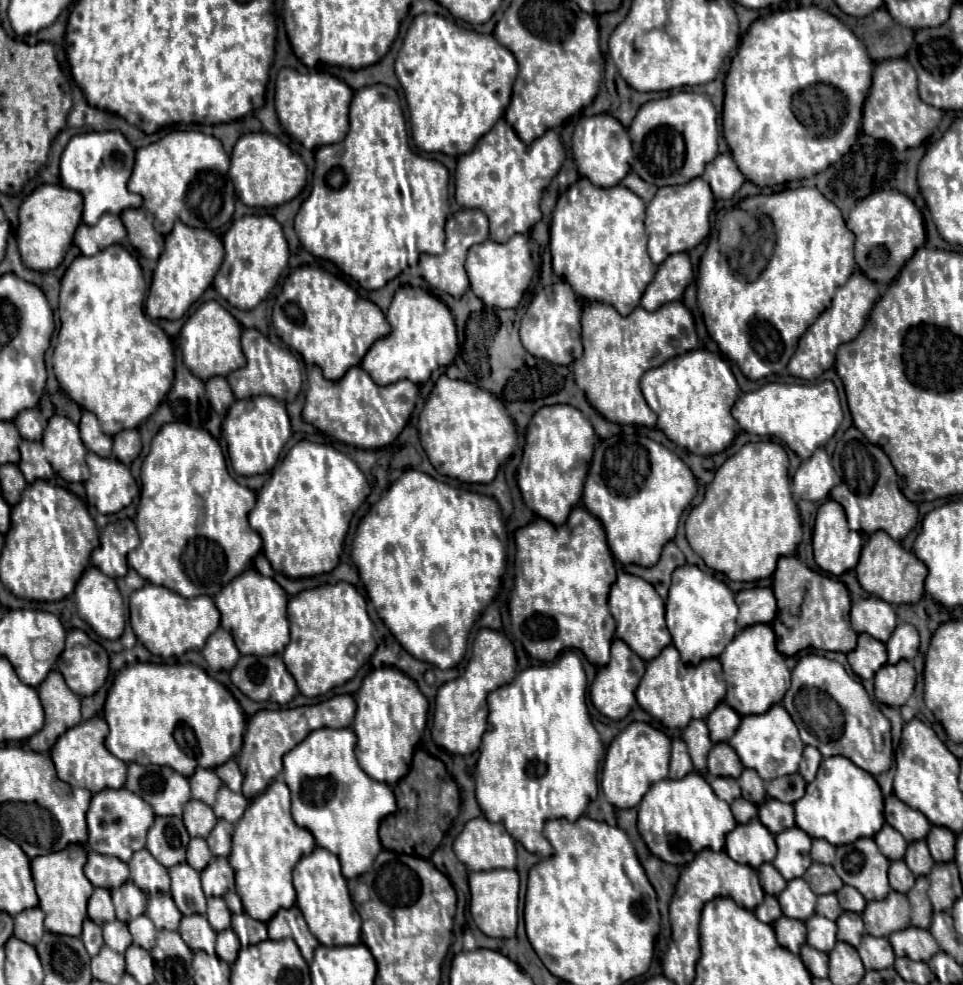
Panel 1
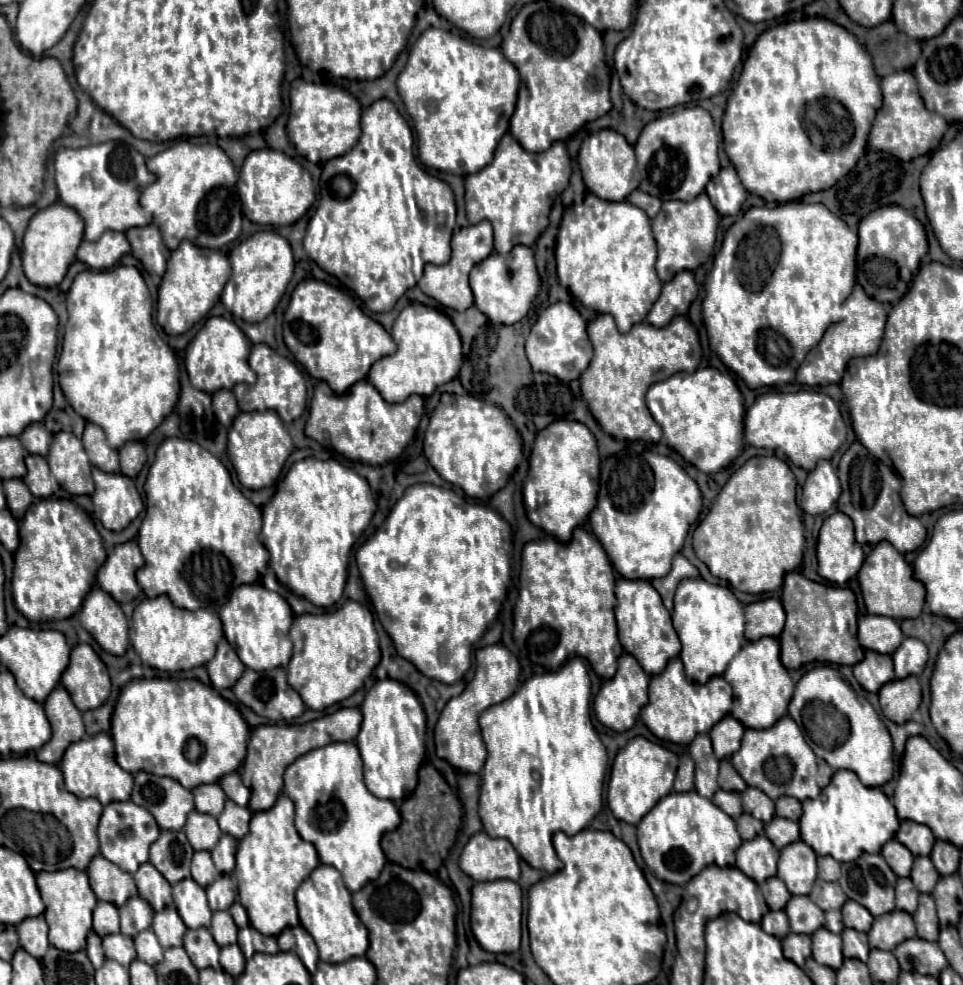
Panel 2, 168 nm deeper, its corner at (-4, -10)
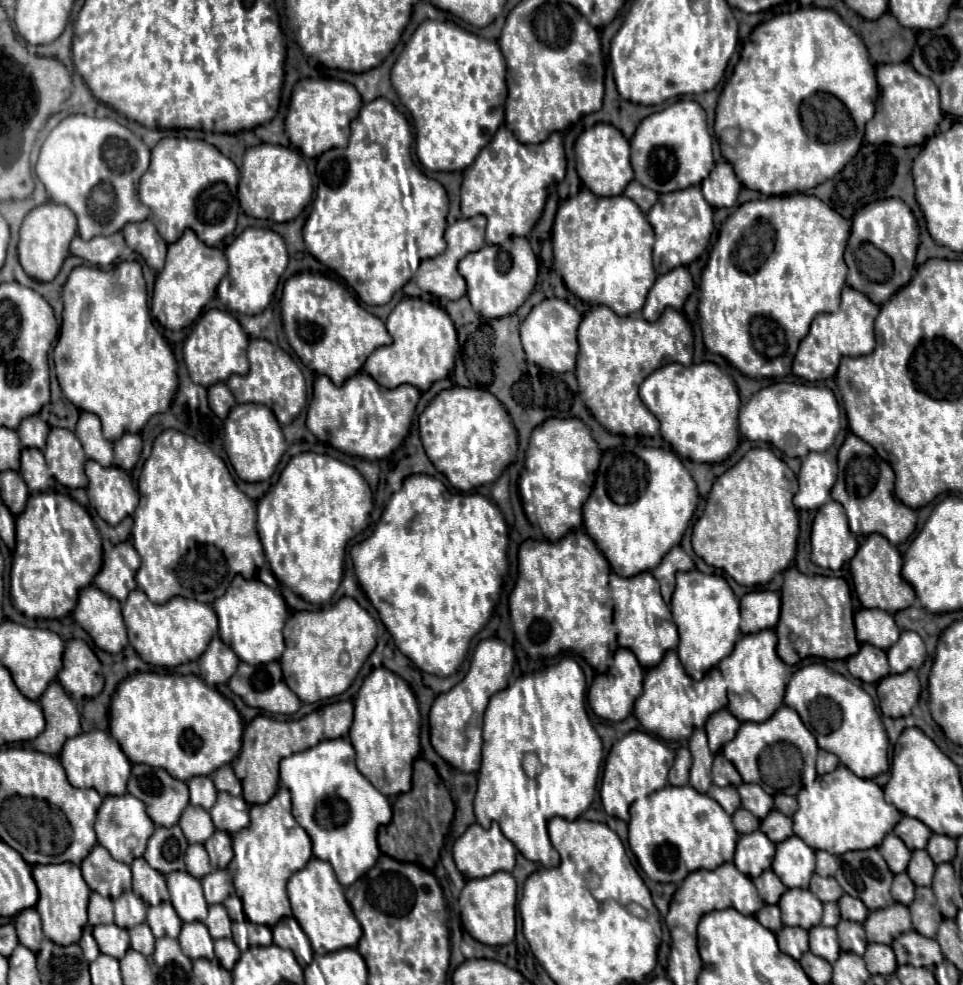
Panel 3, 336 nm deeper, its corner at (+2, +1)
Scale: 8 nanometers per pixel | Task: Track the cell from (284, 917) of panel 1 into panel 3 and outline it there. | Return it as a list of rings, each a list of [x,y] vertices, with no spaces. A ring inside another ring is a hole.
[[[293,916],[279,920],[273,928],[273,942],[285,950],[291,950],[297,958],[297,962],[301,964],[301,968],[305,968],[311,960],[313,960],[313,950],[309,946],[309,938],[305,936],[305,932],[301,930],[301,926],[297,924],[297,920]]]

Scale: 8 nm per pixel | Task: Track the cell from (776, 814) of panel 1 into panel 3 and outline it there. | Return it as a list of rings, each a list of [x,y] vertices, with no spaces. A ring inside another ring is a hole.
[[[773,810],[773,812],[769,812],[769,816],[765,820],[761,820],[761,832],[765,832],[769,836],[769,840],[773,840],[777,844],[793,834],[793,822],[789,816]]]

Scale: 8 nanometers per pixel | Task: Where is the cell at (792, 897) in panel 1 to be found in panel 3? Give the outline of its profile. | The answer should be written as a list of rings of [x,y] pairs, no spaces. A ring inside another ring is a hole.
[[[801,888],[787,890],[785,896],[781,896],[779,900],[779,908],[785,926],[799,926],[805,930],[817,926],[823,914],[823,904],[817,900],[817,896]]]

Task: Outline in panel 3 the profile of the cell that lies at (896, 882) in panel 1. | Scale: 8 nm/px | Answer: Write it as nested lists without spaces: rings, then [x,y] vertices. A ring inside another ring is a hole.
[[[907,874],[895,876],[895,880],[893,880],[893,900],[909,906],[913,896],[915,896],[915,884],[911,882],[911,878]]]

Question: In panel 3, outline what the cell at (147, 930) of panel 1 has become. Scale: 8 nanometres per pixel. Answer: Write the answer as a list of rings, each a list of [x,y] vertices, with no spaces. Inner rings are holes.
[[[139,924],[135,928],[129,930],[131,936],[131,948],[141,952],[143,956],[151,956],[153,954],[153,946],[155,946],[155,936],[153,932],[149,932],[147,924]]]

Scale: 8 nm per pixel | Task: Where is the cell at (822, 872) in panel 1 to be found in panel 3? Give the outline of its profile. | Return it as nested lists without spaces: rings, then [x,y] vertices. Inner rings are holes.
[[[813,876],[811,880],[811,888],[809,888],[823,904],[825,902],[837,902],[843,896],[841,886],[837,884],[835,878],[823,878],[823,876]]]

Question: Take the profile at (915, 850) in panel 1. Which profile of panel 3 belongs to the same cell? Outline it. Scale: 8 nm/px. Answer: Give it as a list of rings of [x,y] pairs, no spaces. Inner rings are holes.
[[[925,850],[913,852],[907,874],[915,882],[915,886],[931,886],[933,872],[935,872],[935,864],[933,860],[929,860],[929,854]]]

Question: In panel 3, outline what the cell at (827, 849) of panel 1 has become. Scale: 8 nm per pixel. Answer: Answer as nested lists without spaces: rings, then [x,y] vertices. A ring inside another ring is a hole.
[[[821,850],[815,852],[815,854],[817,854],[817,868],[815,868],[815,872],[819,876],[833,876],[837,872],[837,868],[839,868],[839,858],[829,854],[829,852],[821,852]]]

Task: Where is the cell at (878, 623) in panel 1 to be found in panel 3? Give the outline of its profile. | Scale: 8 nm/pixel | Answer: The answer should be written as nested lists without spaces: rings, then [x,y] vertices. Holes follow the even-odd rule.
[[[859,610],[855,614],[855,632],[857,640],[877,646],[881,650],[891,648],[899,640],[899,628],[893,616],[885,610]]]

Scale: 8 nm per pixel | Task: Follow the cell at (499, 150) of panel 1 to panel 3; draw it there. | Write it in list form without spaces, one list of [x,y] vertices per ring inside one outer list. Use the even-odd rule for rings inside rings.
[[[501,126],[497,136],[493,136],[477,160],[463,172],[461,214],[463,218],[479,214],[487,218],[487,244],[503,244],[511,234],[527,236],[545,208],[547,188],[561,182],[565,178],[565,170],[567,160],[559,132],[553,132],[545,144],[527,146],[517,142],[517,138]]]

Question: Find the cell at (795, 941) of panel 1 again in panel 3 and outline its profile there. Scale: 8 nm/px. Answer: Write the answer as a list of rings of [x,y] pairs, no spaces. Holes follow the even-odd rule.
[[[783,928],[781,932],[777,932],[777,942],[781,952],[789,954],[791,958],[799,960],[803,952],[809,950],[809,936],[807,930],[803,928]]]

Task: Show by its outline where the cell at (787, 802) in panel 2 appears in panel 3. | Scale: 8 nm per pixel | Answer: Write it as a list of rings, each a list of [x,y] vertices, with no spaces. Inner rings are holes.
[[[777,794],[775,796],[775,808],[779,812],[783,812],[785,816],[793,816],[793,812],[797,810],[797,800],[793,796],[785,796],[785,794]]]

